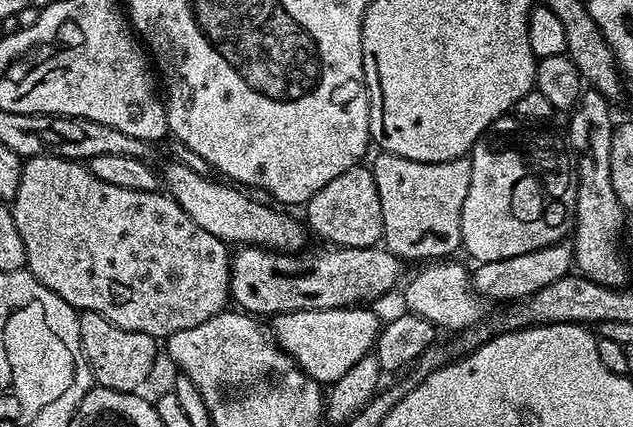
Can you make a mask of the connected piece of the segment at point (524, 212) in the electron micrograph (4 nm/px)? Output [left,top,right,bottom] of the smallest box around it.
[460,117,578,263]

